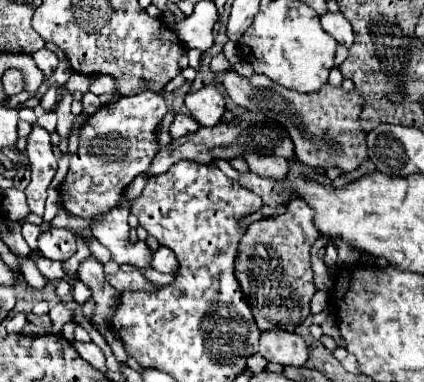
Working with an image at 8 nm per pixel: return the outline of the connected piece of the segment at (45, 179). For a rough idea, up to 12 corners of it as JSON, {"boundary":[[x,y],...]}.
{"boundary":[[32,125],[26,155],[32,181],[26,199],[32,213],[44,213],[58,159],[50,133]]}

